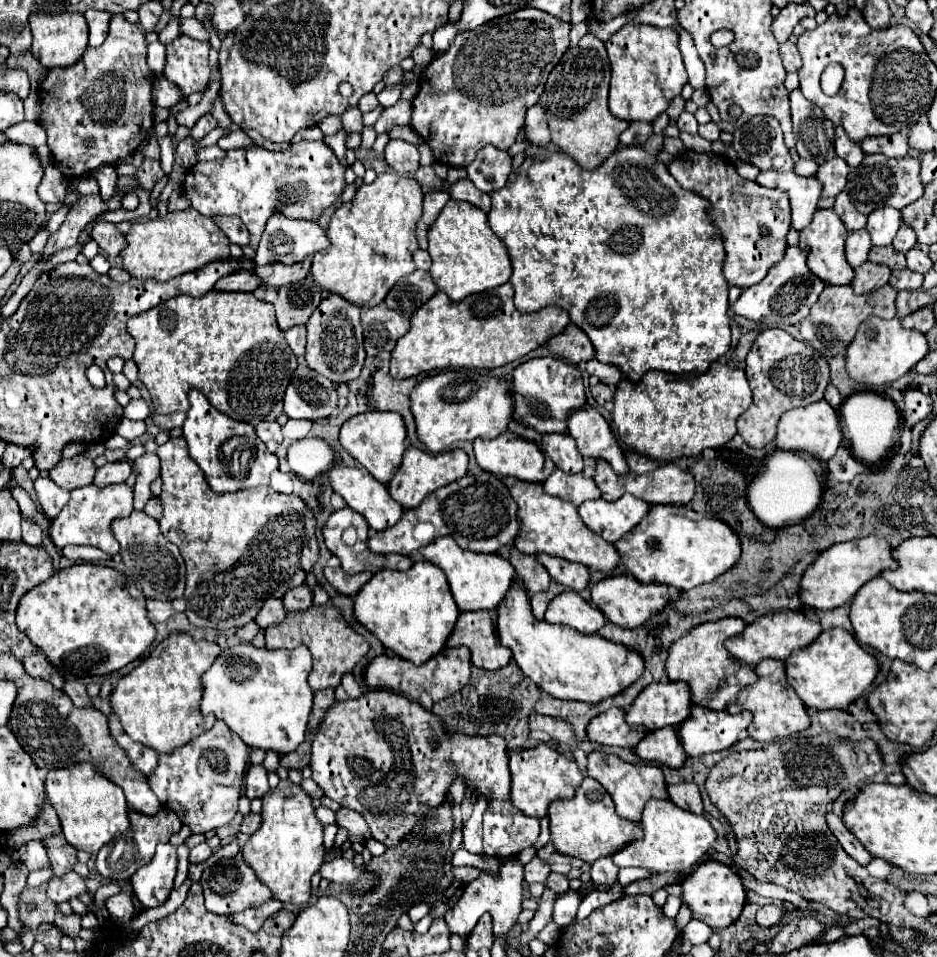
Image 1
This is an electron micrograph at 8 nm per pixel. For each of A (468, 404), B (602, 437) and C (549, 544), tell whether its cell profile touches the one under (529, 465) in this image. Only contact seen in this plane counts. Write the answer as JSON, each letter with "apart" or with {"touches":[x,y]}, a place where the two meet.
{"A":{"touches":[489,437]},"B":"apart","C":{"touches":[527,481]}}

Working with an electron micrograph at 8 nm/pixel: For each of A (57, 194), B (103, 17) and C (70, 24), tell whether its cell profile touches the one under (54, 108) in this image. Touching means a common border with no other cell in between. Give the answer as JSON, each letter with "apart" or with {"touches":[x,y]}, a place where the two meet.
{"A":{"touches":[61,172]},"B":{"touches":[106,35]},"C":{"touches":[70,65]}}

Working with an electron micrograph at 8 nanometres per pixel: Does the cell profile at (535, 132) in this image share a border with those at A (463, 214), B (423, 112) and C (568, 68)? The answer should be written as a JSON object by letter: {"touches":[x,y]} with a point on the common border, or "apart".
{"A":"apart","B":{"touches":[526,111]},"C":{"touches":[546,119]}}

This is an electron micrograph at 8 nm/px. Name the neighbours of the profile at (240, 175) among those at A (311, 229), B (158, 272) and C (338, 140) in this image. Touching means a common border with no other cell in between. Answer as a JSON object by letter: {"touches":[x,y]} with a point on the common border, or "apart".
{"A":{"touches":[265,226]},"B":{"touches":[200,212]},"C":{"touches":[334,154]}}

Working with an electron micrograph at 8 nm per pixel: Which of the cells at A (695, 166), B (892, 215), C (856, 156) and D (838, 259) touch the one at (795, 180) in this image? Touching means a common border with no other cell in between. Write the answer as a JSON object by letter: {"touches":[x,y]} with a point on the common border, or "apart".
{"A":{"touches":[784,192]},"B":"apart","C":"apart","D":{"touches":[810,221]}}

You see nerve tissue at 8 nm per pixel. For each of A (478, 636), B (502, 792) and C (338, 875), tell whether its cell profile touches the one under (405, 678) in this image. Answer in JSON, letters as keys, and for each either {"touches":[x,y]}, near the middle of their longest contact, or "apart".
{"A":{"touches":[464,646]},"B":{"touches":[394,692]},"C":"apart"}

